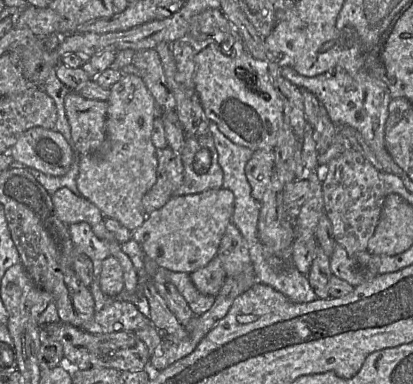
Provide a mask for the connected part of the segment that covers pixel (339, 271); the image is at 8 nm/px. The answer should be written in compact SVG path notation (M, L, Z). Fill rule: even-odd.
M336 243L330 256L330 269L333 275L356 287L371 281L377 275L377 267L367 250L349 255L346 250Z

